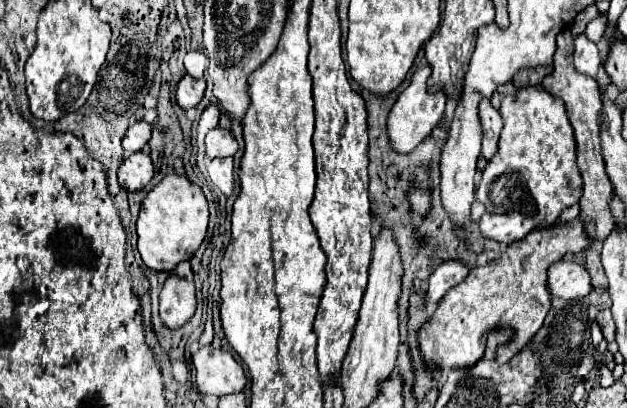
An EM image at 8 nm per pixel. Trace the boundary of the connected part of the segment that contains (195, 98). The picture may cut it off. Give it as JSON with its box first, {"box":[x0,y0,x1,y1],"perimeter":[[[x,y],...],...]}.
{"box":[176,74,206,110],"perimeter":[[[184,74],[178,82],[178,88],[176,88],[178,106],[182,110],[188,110],[188,108],[196,106],[202,100],[204,90],[206,90],[206,80],[204,78],[192,78],[190,74]]]}

